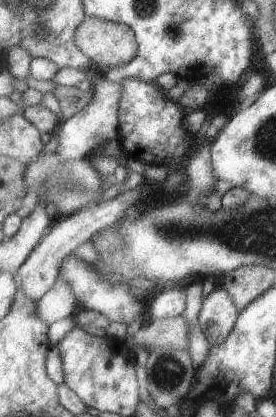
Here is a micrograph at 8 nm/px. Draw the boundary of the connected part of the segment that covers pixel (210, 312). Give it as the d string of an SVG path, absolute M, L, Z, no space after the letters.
M221 287L214 288L202 299L198 314L198 325L210 345L219 345L225 341L238 315L231 297Z

